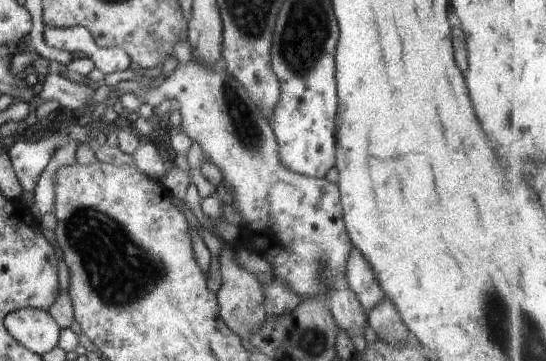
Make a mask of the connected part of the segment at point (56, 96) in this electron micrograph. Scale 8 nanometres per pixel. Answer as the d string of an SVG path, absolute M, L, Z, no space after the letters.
M47 73L43 78L38 79L41 81L43 88L39 95L43 98L42 102L56 101L59 103L60 108L66 108L76 111L84 111L90 113L88 105L92 105L92 95L96 93L96 90L85 85L81 81L74 81L72 77L66 77L62 73Z

